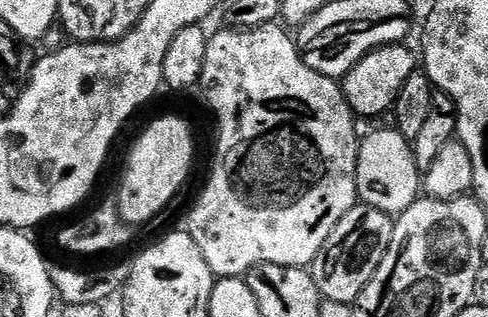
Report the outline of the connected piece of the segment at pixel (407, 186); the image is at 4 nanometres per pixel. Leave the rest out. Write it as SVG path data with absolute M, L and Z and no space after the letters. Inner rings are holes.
M376 127L376 132L364 135L359 142L357 158L357 186L359 198L368 209L387 212L398 218L407 212L421 196L421 173L412 141L394 128Z

